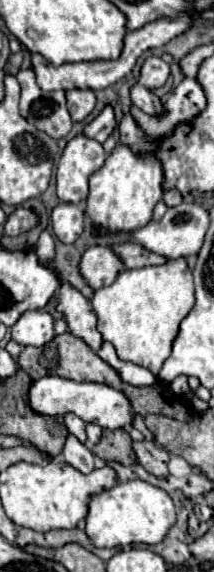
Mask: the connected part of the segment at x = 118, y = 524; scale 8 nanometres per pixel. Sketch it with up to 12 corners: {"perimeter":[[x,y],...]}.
{"perimeter":[[143,480],[91,496],[97,548],[159,544],[175,524],[169,494]]}

